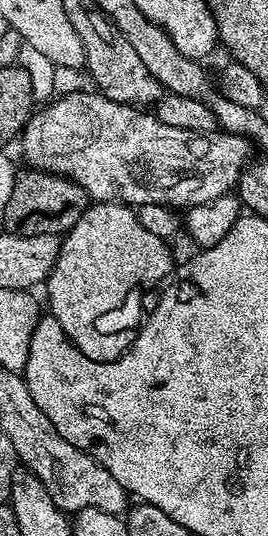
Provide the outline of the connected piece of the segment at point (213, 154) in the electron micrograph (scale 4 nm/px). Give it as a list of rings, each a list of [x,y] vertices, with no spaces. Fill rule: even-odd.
[[[93,90],[55,98],[41,109],[31,114],[20,136],[22,155],[30,162],[27,164],[35,171],[47,171],[76,181],[76,185],[90,194],[91,200],[100,203],[125,203],[135,208],[161,203],[175,208],[200,206],[231,194],[252,159],[251,140],[242,135],[201,135],[188,129],[176,129],[174,125],[164,125],[164,121],[149,110],[118,104]]]

